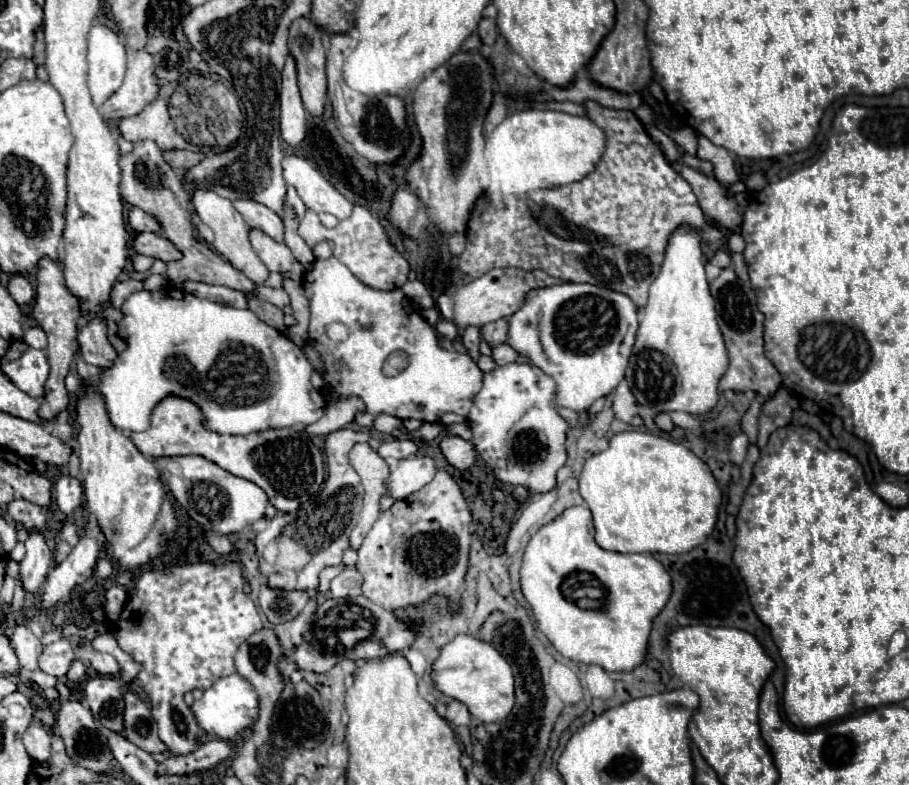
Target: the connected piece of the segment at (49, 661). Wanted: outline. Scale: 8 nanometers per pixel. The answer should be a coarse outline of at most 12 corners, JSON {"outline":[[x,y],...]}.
{"outline":[[68,638],[44,646],[42,672],[64,680],[72,660]]}

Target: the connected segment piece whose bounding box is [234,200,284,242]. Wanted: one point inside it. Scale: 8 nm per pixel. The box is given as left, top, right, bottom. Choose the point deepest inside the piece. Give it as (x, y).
(256, 215)

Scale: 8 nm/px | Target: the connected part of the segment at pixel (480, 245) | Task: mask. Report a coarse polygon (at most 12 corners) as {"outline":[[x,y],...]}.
{"outline":[[630,110],[594,172],[482,194],[460,270],[542,270],[638,308],[668,236],[722,244]]}

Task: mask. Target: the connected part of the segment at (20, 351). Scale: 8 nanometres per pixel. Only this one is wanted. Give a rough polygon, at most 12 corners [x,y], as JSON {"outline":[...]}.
{"outline":[[22,340],[2,356],[2,372],[32,398],[44,396],[48,360]]}

